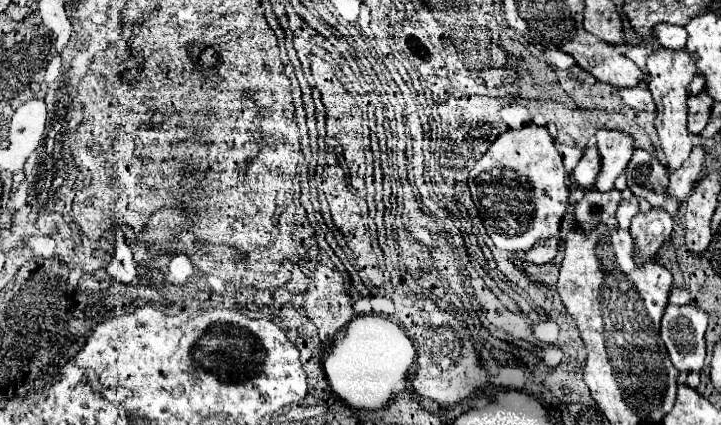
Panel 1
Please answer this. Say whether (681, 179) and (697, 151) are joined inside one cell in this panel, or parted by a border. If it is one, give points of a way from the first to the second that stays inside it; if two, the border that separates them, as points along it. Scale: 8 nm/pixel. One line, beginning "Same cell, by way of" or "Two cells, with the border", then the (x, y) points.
Same cell, by way of (688, 172)

